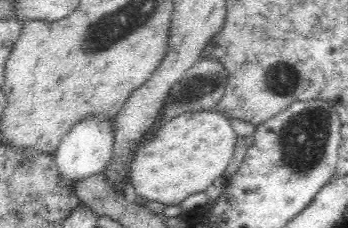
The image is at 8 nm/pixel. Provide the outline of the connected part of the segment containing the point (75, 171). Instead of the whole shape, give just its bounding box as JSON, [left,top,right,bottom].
[54,116,115,187]

